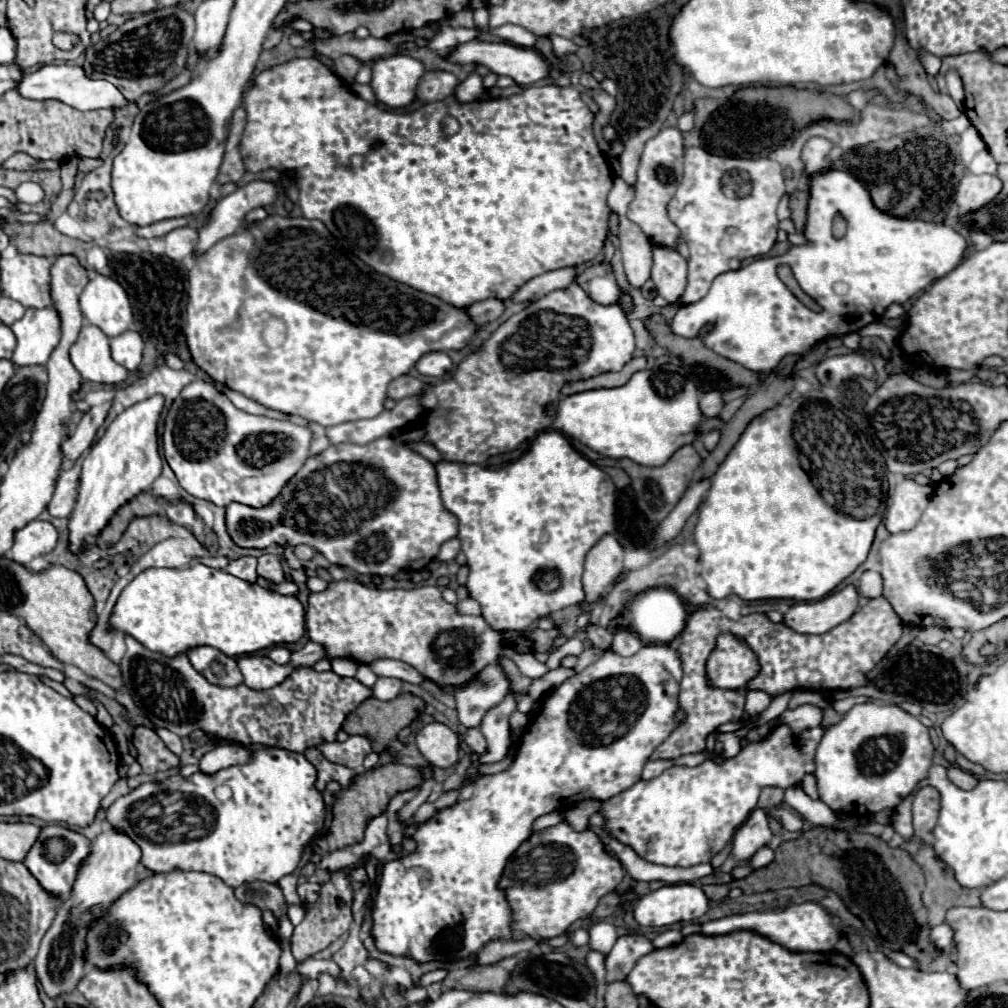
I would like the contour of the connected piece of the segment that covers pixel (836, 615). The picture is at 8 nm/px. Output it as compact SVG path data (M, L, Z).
M845 586L817 602L797 602L785 612L783 624L799 634L825 634L853 616L857 598L855 586Z

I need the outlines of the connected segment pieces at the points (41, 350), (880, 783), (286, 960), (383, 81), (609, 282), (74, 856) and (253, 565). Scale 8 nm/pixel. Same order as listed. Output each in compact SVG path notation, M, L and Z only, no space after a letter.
M29 308L11 330L17 338L17 348L11 358L15 366L45 366L61 336L59 316L53 308Z
M877 702L853 706L839 724L825 730L817 752L815 752L815 778L819 800L825 802L833 812L843 812L851 816L871 816L885 808L895 808L903 798L907 798L915 786L927 776L933 758L933 744L929 730L919 722L919 718L907 714L899 706L887 706Z
M281 940L281 948L283 948L283 954L281 954L281 968L283 972L297 972L297 962L289 950L289 944Z
M403 54L373 62L371 88L377 100L389 108L407 108L415 100L415 90L425 74L425 66Z
M599 262L577 276L577 284L599 304L615 304L621 298L619 286L615 284L613 266Z
M53 824L53 826L47 826L41 830L37 842L33 844L33 848L29 850L29 854L25 858L25 866L37 878L41 888L45 892L49 892L49 896L63 900L65 896L69 896L73 880L77 880L77 872L79 872L83 860L89 856L89 852L91 852L91 842L83 834Z
M243 556L239 560L229 562L225 572L233 574L239 580L245 580L245 582L257 582L257 560L249 558L249 556Z

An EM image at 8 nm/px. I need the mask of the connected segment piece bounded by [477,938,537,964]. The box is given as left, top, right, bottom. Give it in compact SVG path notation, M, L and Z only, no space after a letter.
M525 938L525 940L509 940L509 942L489 942L479 954L479 964L497 964L501 962L503 958L509 958L509 956L515 956L517 952L521 950L531 950L533 946L537 946L537 940L533 938Z

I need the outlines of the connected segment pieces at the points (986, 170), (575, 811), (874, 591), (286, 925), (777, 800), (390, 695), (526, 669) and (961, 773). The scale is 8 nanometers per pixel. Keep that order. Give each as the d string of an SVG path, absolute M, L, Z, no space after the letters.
M981 150L975 156L975 164L969 164L969 170L973 174L997 174L997 162L989 150Z
M583 800L581 804L575 804L573 808L569 808L565 812L565 820L577 830L583 832L587 828L587 820L591 814L595 814L599 810L599 802L597 800Z
M863 572L861 580L859 580L859 594L867 596L867 598L877 598L883 594L883 580L877 572Z
M285 911L283 916L278 921L278 932L277 932L278 937L288 941L288 943L289 943L290 938L291 938L292 933L293 933L293 930L294 930L294 926L290 922L290 920L287 916L287 913Z
M765 788L759 796L759 802L757 806L759 808L765 808L765 810L771 810L775 806L779 806L783 800L783 790L781 788Z
M377 678L373 686L373 696L379 700L393 700L401 694L403 682L397 678Z
M505 648L505 654L507 654L507 656L517 664L517 668L519 668L525 676L529 676L531 680L543 678L543 676L549 672L547 664L541 664L541 662L535 660L535 656L531 656L531 654L517 652L515 648Z
M951 766L947 772L949 772L951 782L953 782L955 786L959 786L961 790L969 790L969 788L975 788L975 786L977 786L977 778L975 778L973 774L957 768L957 766Z

